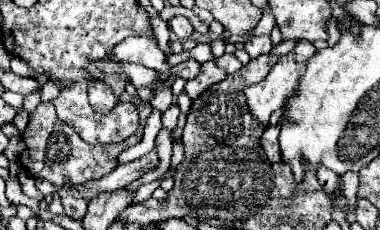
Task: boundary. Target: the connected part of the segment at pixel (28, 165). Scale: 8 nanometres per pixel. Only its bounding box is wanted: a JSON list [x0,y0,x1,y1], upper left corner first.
[19,103,153,187]

